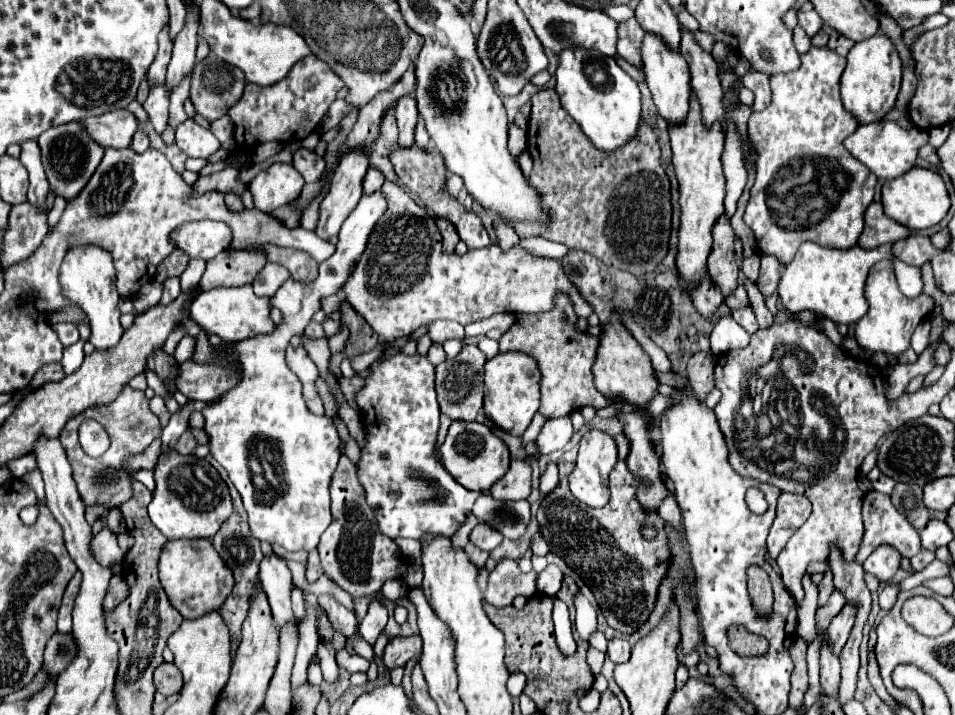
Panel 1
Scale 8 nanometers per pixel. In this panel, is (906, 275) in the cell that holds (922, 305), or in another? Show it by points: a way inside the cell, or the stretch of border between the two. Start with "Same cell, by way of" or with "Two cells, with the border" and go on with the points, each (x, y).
Two cells, with the border (867, 281), (871, 268), (877, 262), (891, 260), (894, 262), (895, 275), (902, 294), (908, 298), (917, 298), (917, 296), (923, 293)

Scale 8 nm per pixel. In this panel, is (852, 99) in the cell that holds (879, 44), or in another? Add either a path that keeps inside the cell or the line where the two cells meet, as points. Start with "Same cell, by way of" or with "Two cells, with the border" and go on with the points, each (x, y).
Same cell, by way of (854, 79), (849, 90)

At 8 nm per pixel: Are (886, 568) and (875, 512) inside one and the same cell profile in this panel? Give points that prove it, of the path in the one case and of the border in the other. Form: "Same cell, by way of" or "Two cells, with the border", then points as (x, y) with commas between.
Two cells, with the border (862, 563), (877, 548), (883, 547), (884, 545), (887, 545), (888, 547), (897, 550), (897, 552), (899, 552), (899, 554), (901, 554), (902, 557)

